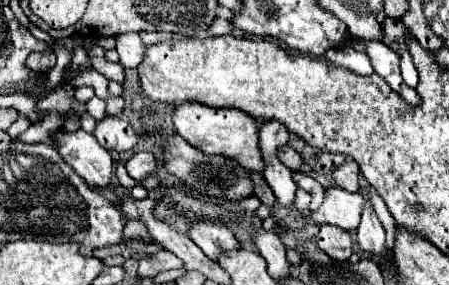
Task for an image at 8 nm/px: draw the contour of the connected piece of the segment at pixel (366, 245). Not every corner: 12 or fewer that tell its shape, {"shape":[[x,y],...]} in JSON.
{"shape":[[367,185],[355,245],[383,257],[385,229],[367,197]]}

